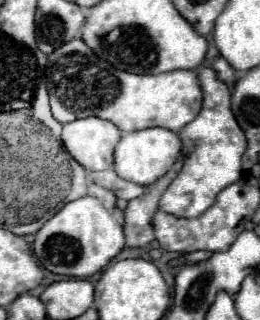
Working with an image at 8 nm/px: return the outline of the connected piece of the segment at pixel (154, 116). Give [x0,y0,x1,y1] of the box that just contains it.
[46,38,202,132]

